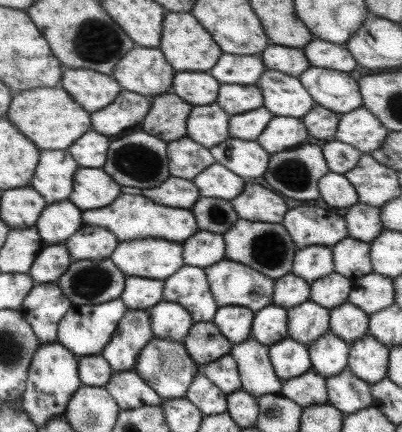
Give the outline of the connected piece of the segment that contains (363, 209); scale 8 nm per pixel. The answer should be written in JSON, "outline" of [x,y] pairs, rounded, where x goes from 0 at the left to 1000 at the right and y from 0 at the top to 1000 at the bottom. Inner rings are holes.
{"outline":[[[881,470],[863,481],[853,507],[861,516],[863,544],[888,558],[920,563],[948,539],[945,488],[940,479],[900,470]]]}

